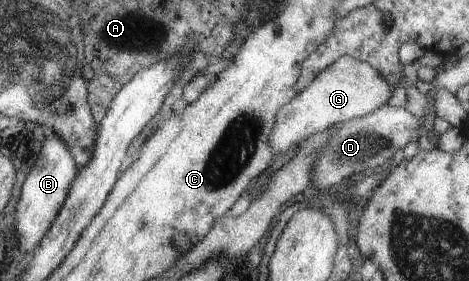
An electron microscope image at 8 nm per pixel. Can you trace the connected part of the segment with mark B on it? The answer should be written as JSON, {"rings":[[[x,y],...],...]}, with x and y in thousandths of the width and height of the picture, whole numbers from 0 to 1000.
{"rings":[[[102,463],[85,559],[51,644],[47,701],[34,737],[34,751],[38,751],[34,758],[34,815],[38,815],[38,836],[47,829],[47,851],[43,851],[47,893],[64,893],[68,879],[75,893],[83,865],[100,840],[100,826],[126,769],[126,754],[168,626],[168,609],[171,594],[162,584],[151,527],[139,509],[139,498],[115,466]]]}

